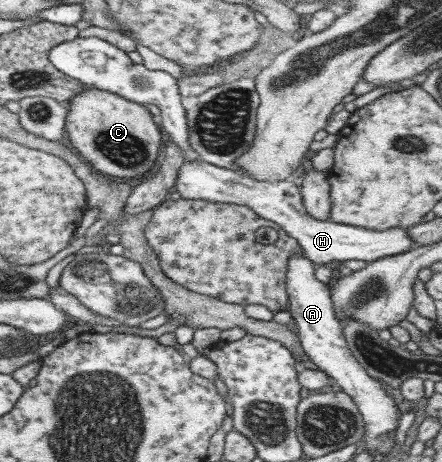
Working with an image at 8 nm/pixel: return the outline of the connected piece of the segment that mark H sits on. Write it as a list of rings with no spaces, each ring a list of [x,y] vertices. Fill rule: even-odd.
[[[182,161],[173,186],[180,199],[232,203],[250,208],[260,218],[277,224],[290,238],[293,238],[314,267],[343,260],[363,260],[369,263],[414,248],[412,246],[414,242],[406,234],[407,228],[378,231],[330,220],[316,220],[307,214],[301,201],[299,187],[292,181],[254,180],[236,170],[212,166],[204,161]]]

